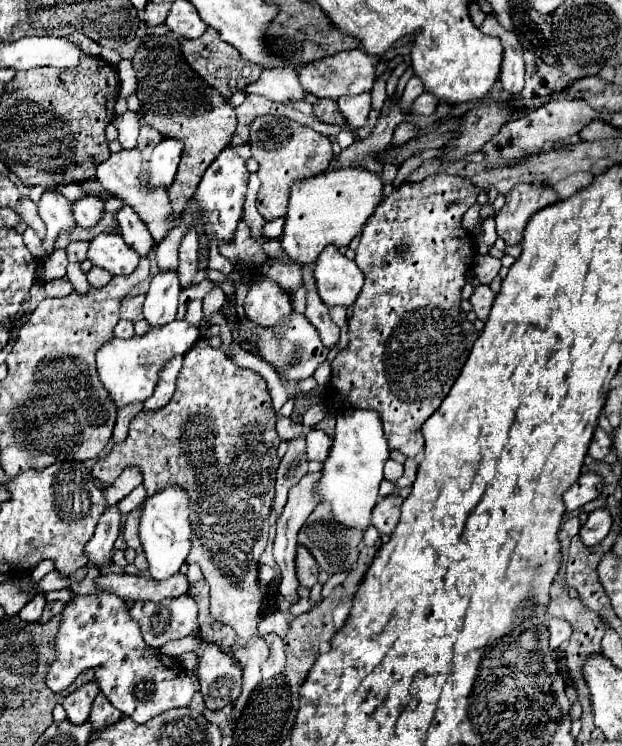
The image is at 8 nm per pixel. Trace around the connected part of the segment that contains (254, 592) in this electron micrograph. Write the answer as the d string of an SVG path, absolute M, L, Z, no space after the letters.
M199 340L187 354L185 354L185 362L183 362L183 370L179 372L179 378L177 378L177 390L171 398L171 402L165 406L165 408L159 408L155 412L141 412L139 416L133 418L131 426L129 426L129 436L115 444L111 454L97 460L95 468L93 468L93 478L101 480L105 486L109 486L121 472L123 468L127 466L135 466L143 472L143 486L147 488L147 496L153 496L155 492L159 492L161 488L169 486L169 484L179 484L183 488L187 488L189 496L191 496L191 504L189 504L189 510L191 510L191 526L193 526L193 548L191 548L191 554L187 558L187 564L191 562L197 562L203 570L203 576L205 580L209 582L211 586L211 616L215 616L219 622L223 624L229 624L231 628L235 628L237 632L237 642L233 644L233 652L231 656L241 662L243 666L243 692L239 696L239 700L235 702L235 708L233 708L233 718L239 718L243 706L247 704L247 698L253 690L253 686L259 684L261 680L261 664L269 658L269 646L265 644L265 640L257 634L257 622L259 622L259 616L261 616L261 606L263 606L263 594L261 594L261 586L259 586L259 578L257 578L257 564L259 564L259 556L263 554L265 550L265 544L267 544L267 532L269 532L269 510L271 510L271 502L273 502L273 496L275 496L275 472L279 468L279 458L277 458L277 446L279 446L279 436L275 432L275 410L273 410L273 404L271 404L271 396L269 396L269 390L267 390L267 384L263 380L261 374L253 372L253 370L247 370L247 368L241 368L237 366L231 358L227 358L227 354L223 350L215 350L211 348L211 344L207 340Z

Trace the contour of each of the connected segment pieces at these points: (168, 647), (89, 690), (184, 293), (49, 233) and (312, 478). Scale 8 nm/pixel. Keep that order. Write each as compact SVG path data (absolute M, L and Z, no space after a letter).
M185 636L185 638L179 638L179 640L173 640L169 644L165 644L161 648L161 654L165 656L171 656L171 658L177 658L181 654L187 654L187 652L195 652L199 648L203 640L199 636Z
M91 682L65 698L63 708L67 710L67 716L73 724L85 724L89 720L89 712L91 712L97 692L99 692L97 682Z
M204 279L199 284L182 290L179 295L179 306L176 319L184 319L189 303L195 299L204 298L214 286L215 283L211 282L209 279Z
M45 192L41 202L37 204L39 208L39 216L43 218L46 226L46 236L43 245L46 248L47 243L53 242L59 234L71 234L77 226L77 222L73 220L73 204L71 200L67 200L63 194L59 192Z
M309 472L305 474L299 484L295 484L289 490L289 500L281 512L281 516L277 518L277 536L275 536L275 546L273 546L273 554L277 560L277 566L281 570L281 582L279 582L279 592L291 600L297 602L299 600L299 580L297 580L297 570L295 570L295 554L297 554L297 532L301 530L301 526L305 524L305 520L309 518L309 514L317 508L317 504L321 502L321 498L315 492L315 482L321 478L321 472Z

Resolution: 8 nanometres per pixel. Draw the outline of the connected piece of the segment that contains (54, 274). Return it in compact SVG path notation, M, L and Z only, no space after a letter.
M65 250L53 251L43 262L45 280L50 281L65 276L69 260Z

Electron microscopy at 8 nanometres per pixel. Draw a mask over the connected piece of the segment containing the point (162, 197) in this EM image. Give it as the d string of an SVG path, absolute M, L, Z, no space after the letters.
M137 148L133 150L121 150L117 154L111 154L109 160L105 160L103 164L97 166L97 180L103 184L105 190L109 190L111 194L123 198L137 214L139 218L147 224L151 236L155 238L155 242L161 242L177 224L179 224L179 216L175 220L171 220L171 202L167 196L167 188L149 188L147 180L143 178L143 170L141 170L141 152Z

